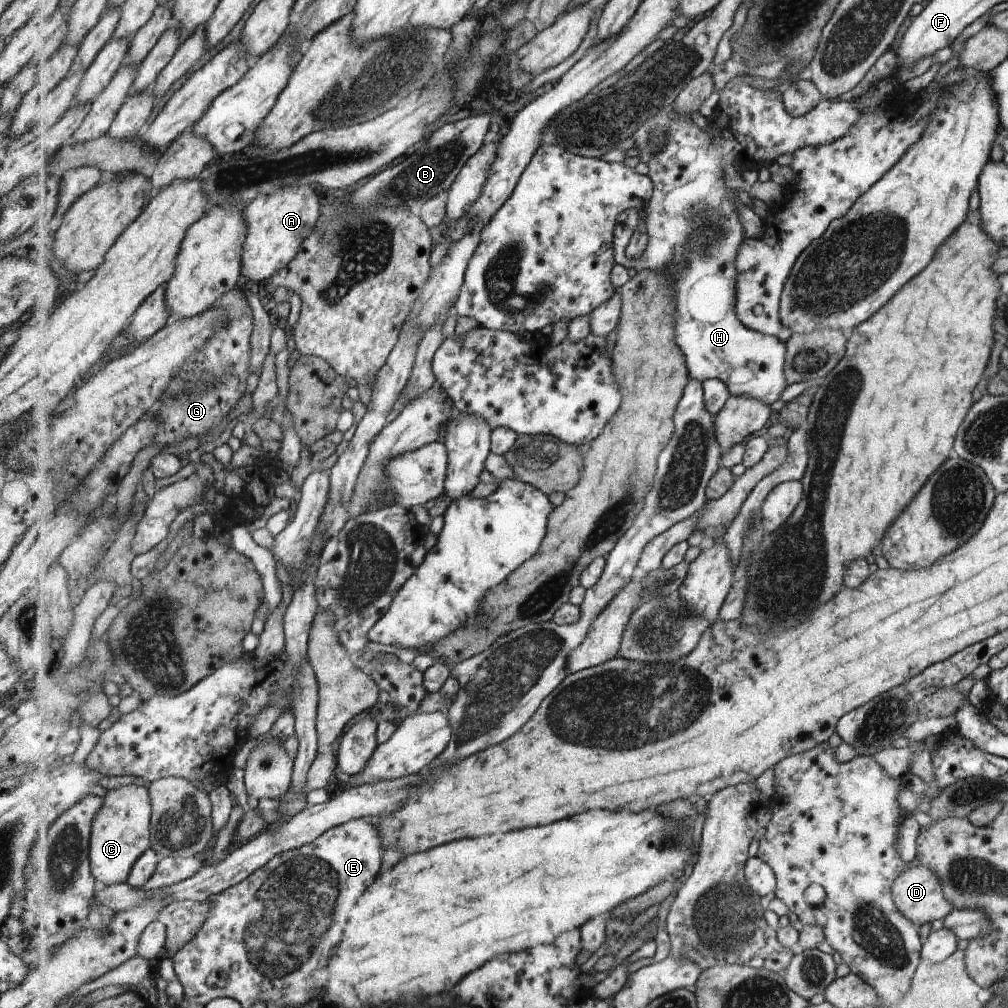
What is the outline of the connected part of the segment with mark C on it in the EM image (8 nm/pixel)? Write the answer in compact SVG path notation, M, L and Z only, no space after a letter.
M131 782L106 792L102 809L91 824L90 863L97 882L105 886L128 882L137 859L152 848L151 824L152 799L145 786Z

